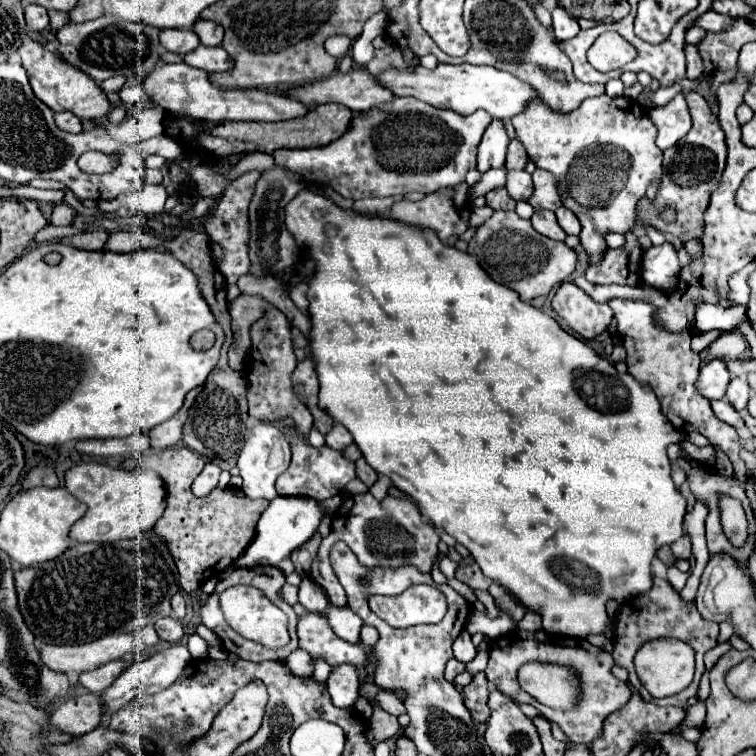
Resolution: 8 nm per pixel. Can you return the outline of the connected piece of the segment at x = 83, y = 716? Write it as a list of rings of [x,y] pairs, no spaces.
[[[80,694],[62,702],[50,714],[50,724],[54,724],[54,728],[62,728],[62,732],[70,732],[70,736],[82,736],[94,730],[100,724],[100,718],[102,718],[100,696]]]

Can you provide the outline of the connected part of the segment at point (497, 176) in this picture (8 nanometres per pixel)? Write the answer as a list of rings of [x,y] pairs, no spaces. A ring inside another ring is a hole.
[[[504,168],[502,170],[490,170],[490,172],[486,172],[486,176],[482,176],[482,180],[474,188],[470,188],[468,200],[474,202],[474,198],[484,196],[486,192],[494,190],[496,186],[504,186],[504,184],[506,184],[506,170]]]

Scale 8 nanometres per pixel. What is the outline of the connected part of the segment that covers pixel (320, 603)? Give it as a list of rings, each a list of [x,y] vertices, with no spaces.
[[[304,578],[300,584],[300,604],[306,606],[310,612],[324,614],[328,608],[328,596],[316,582]]]

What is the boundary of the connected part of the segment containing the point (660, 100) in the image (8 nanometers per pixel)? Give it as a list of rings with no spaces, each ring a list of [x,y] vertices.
[[[675,85],[670,88],[658,88],[654,93],[650,95],[650,98],[654,105],[656,106],[664,106],[670,100],[672,100],[676,94],[682,92],[682,87],[680,85]]]

